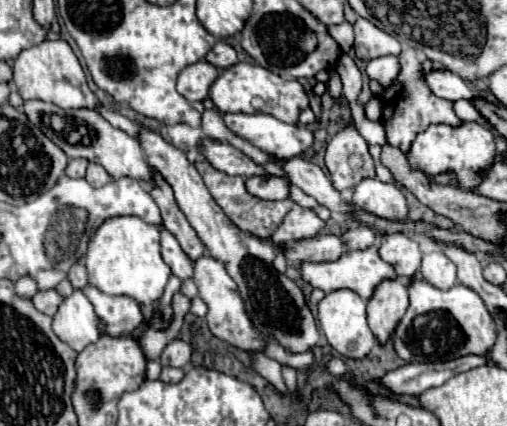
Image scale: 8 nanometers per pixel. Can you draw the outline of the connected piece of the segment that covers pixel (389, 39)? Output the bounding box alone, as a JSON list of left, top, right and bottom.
[354,17,402,61]

